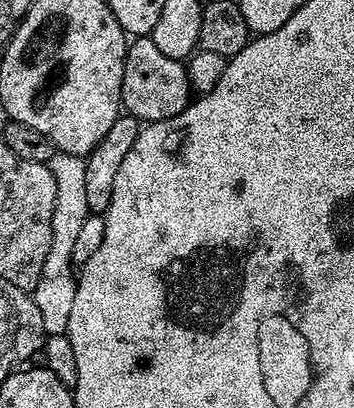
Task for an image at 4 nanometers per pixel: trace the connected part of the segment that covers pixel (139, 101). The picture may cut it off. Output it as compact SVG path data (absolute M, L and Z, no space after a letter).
M137 36L128 43L121 89L124 113L133 115L145 124L173 118L185 110L185 90L187 91L187 78L180 61L163 56L149 36Z

